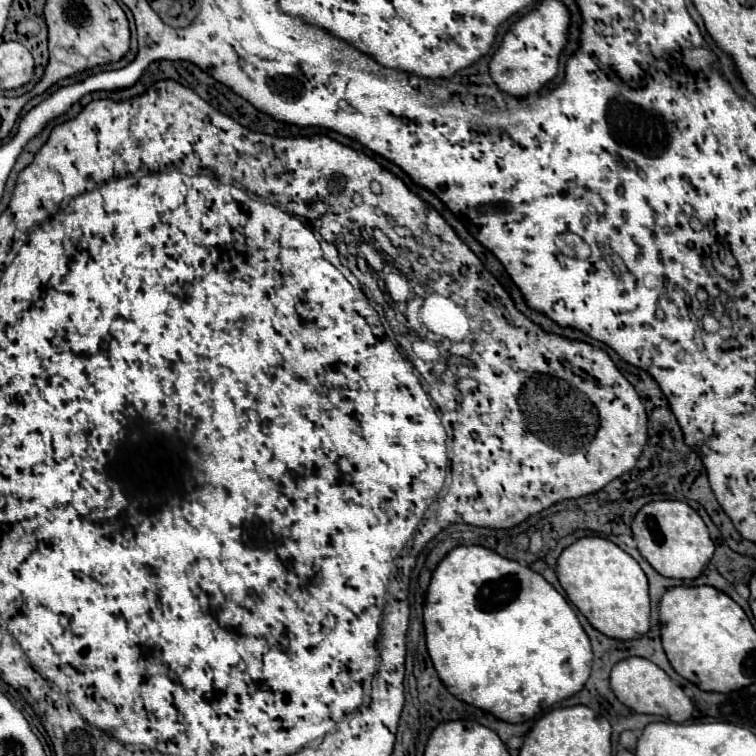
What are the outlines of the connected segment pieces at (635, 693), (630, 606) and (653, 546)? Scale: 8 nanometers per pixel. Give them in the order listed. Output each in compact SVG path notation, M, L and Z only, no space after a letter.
M646 658L620 660L612 668L610 686L612 686L614 696L624 706L628 706L630 710L634 710L638 714L654 714L654 716L662 716L670 722L686 722L686 720L690 720L690 716L694 712L694 704L684 694L684 690L680 686L676 686L662 668L658 668L654 662L650 662Z
M600 536L576 540L560 554L556 576L570 602L598 632L616 640L634 640L650 630L648 580L640 564L614 542Z
M678 500L648 502L642 506L632 520L632 534L640 554L658 574L664 574L666 578L694 580L702 574L704 566L714 554L714 542L704 520L686 502Z

